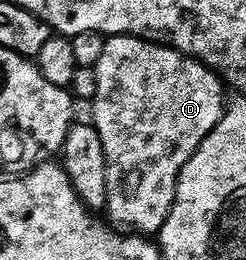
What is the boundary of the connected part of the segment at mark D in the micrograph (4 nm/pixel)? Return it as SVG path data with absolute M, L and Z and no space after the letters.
M112 35L103 41L99 60L93 65L96 93L92 100L92 122L104 145L105 214L111 224L130 233L153 236L164 225L172 209L180 169L208 137L226 109L228 95L222 92L223 80L218 72L205 67L193 55L183 55L161 41L141 39L135 35Z

